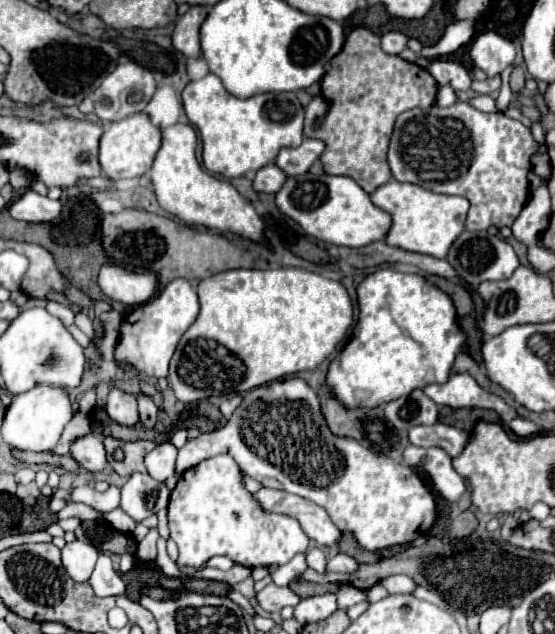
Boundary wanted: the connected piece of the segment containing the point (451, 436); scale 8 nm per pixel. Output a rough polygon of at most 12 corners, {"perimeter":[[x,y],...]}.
{"perimeter":[[435,423],[409,431],[419,447],[441,447],[451,457],[467,445],[469,433]]}

